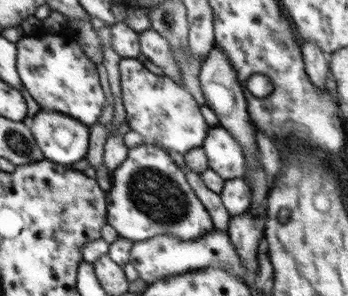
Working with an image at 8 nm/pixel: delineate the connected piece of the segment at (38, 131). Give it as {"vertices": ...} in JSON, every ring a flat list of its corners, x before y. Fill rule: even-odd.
{"vertices":[[40,109,31,122,31,132,44,158,57,164,75,164,86,158,90,125,61,112]]}

